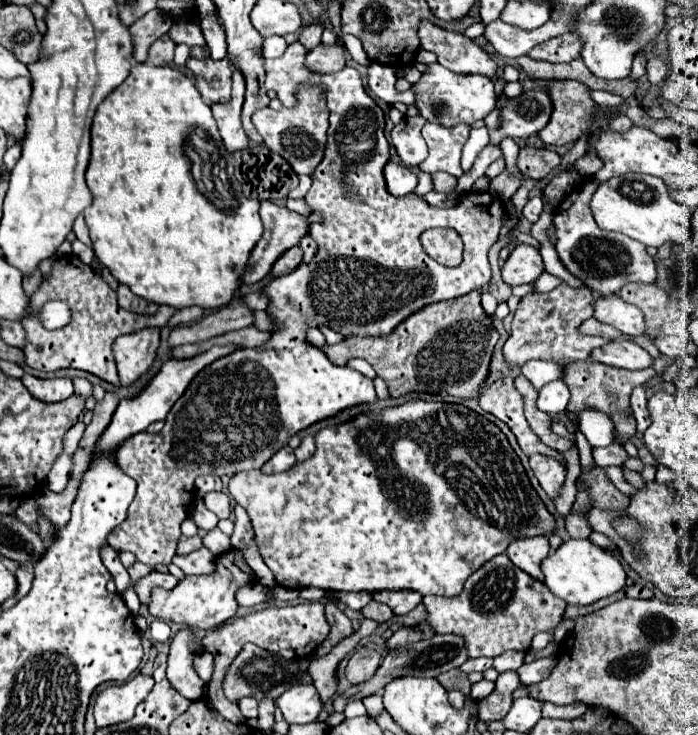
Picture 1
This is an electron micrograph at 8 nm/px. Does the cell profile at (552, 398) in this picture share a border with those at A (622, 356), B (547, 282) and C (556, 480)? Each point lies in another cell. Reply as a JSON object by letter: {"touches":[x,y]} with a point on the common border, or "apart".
{"A":"apart","B":"apart","C":"apart"}

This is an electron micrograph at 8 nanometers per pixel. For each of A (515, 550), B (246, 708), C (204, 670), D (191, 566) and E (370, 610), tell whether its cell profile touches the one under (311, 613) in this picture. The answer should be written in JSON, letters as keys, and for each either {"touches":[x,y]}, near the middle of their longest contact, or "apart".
{"A":"apart","B":{"touches":[240,711]},"C":{"touches":[213,662]},"D":"apart","E":"apart"}

